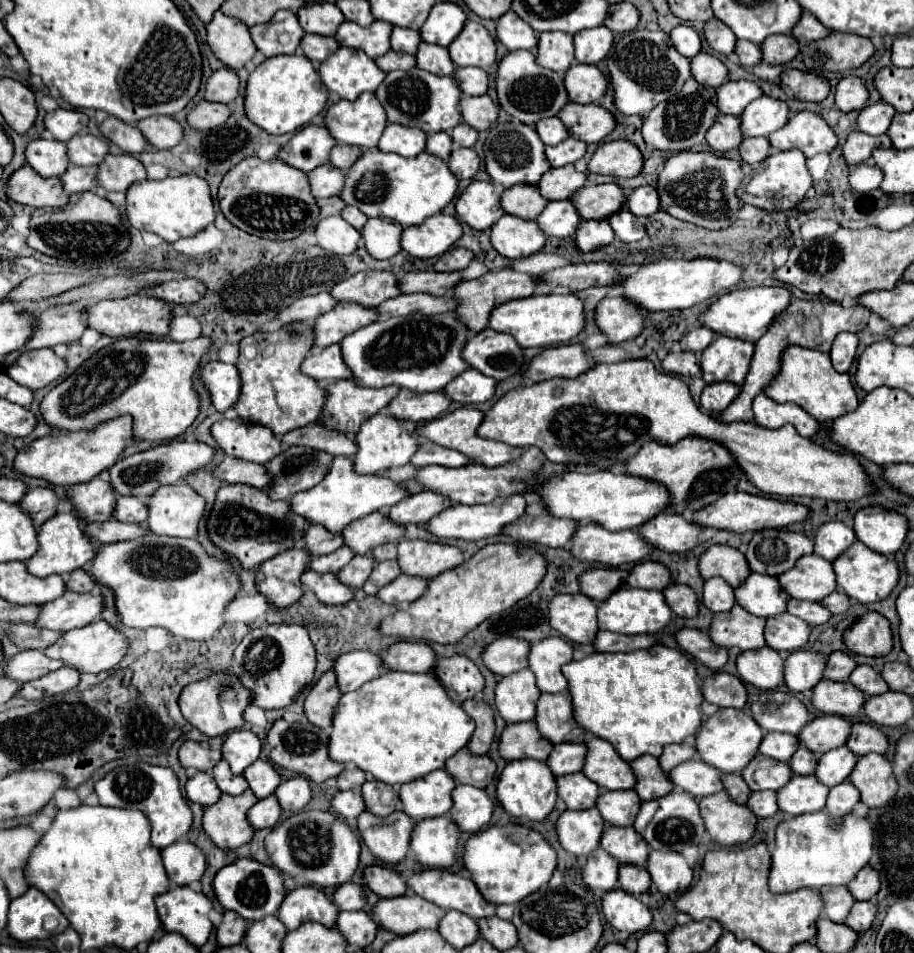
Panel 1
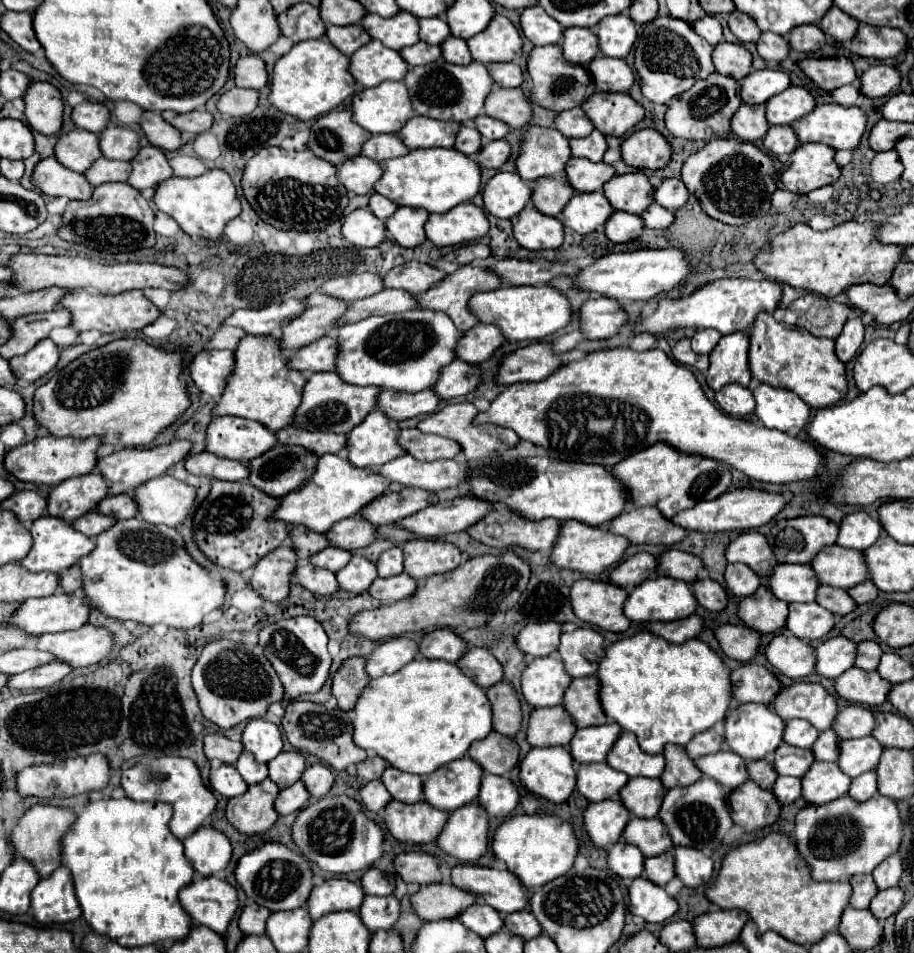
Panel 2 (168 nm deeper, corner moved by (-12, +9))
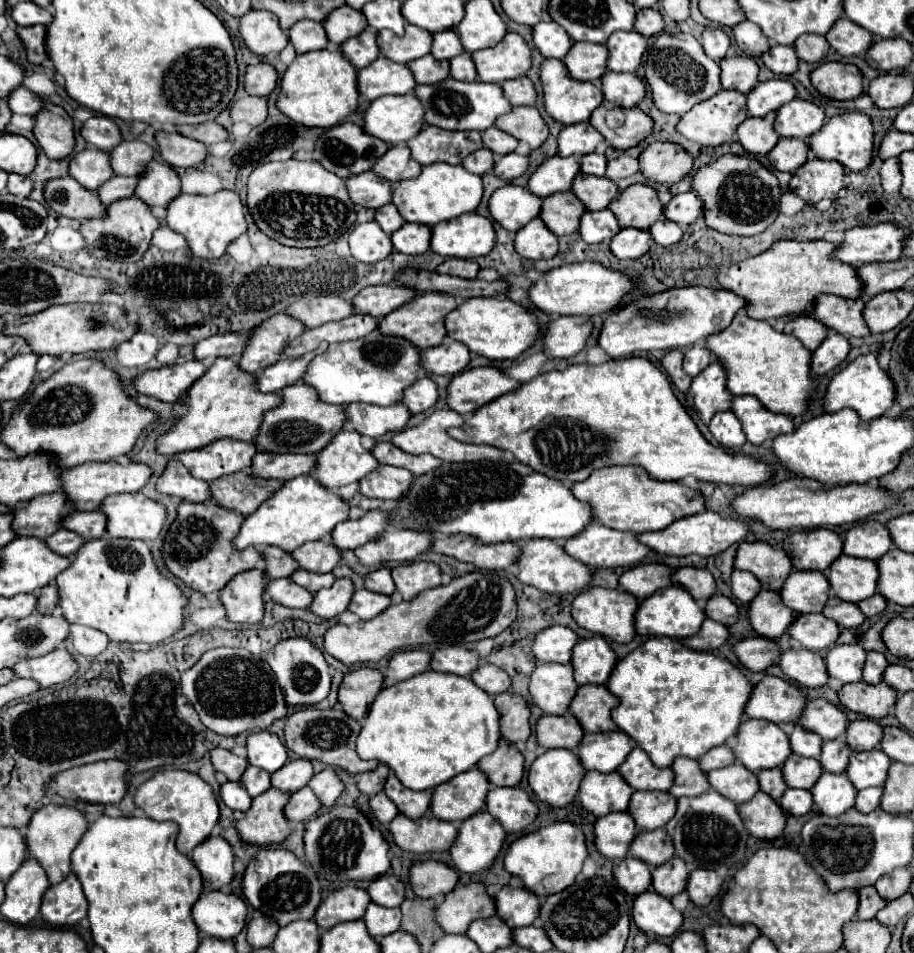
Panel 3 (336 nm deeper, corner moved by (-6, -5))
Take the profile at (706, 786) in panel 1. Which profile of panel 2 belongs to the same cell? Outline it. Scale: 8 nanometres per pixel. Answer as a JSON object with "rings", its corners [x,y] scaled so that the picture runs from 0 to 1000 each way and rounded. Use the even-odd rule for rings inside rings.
{"rings":[[[790,787],[790,789],[777,791],[777,793],[764,795],[761,804],[768,808],[770,814],[788,821],[790,827],[796,831],[805,829],[810,823],[814,823],[818,818],[816,797],[799,787]]]}

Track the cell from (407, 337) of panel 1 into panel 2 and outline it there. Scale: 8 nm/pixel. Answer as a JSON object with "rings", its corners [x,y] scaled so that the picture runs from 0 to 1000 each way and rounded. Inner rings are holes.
{"rings":[[[446,325],[440,329],[422,329],[422,332],[405,332],[387,340],[379,340],[370,344],[370,371],[368,371],[368,392],[381,401],[392,405],[414,405],[431,411],[460,411],[470,407],[477,401],[477,392],[497,374],[497,361],[503,348],[495,340],[488,329],[473,327],[473,325]]]}

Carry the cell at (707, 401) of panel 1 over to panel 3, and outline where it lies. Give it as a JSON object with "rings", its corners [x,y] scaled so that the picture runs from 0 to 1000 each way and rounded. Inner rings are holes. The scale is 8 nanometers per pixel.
{"rings":[[[794,430],[794,432],[783,432],[781,439],[777,441],[777,453],[779,458],[796,472],[807,472],[816,464],[816,455],[812,453],[812,445],[807,445],[807,439]]]}

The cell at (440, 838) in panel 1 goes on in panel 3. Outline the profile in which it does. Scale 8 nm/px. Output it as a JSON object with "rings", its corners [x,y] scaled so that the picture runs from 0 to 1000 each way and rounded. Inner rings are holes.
{"rings":[[[523,852],[508,860],[492,890],[492,900],[501,915],[519,917],[536,911],[554,879],[551,869],[534,854]]]}

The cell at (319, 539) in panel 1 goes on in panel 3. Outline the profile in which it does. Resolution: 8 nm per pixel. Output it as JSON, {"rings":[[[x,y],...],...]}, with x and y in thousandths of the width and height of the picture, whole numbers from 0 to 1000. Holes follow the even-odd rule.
{"rings":[[[284,575],[289,581],[289,600],[291,607],[315,607],[326,598],[326,590],[319,586],[319,581],[311,579],[309,575]]]}

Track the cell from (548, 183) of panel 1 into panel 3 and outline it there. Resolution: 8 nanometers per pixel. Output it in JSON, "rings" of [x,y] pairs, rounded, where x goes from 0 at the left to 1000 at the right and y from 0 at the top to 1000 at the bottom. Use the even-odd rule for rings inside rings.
{"rings":[[[632,183],[628,187],[624,201],[632,206],[632,210],[637,210],[641,220],[661,220],[678,204],[670,189],[661,185],[654,187],[654,185],[643,185],[643,183]]]}

